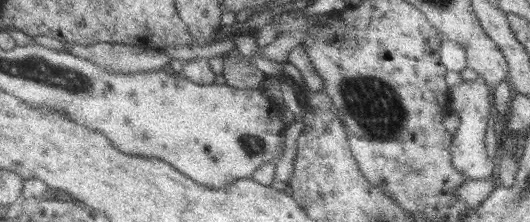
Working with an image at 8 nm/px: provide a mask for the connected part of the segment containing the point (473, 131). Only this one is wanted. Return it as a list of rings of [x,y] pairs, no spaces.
[[[464,81],[452,87],[452,111],[460,116],[460,124],[456,129],[456,137],[452,139],[451,151],[453,164],[456,169],[463,171],[472,180],[488,180],[497,174],[497,166],[490,163],[486,151],[484,151],[484,131],[488,121],[488,107],[490,107],[490,91],[484,81]]]

